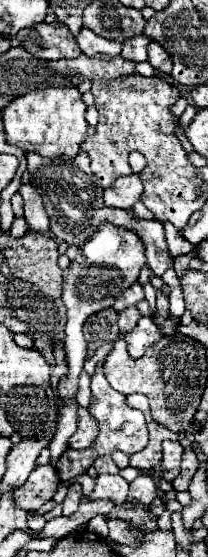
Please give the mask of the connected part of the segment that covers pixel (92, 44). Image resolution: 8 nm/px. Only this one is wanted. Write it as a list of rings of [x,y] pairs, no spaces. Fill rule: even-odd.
[[[81,28],[79,34],[75,36],[79,50],[85,56],[97,56],[97,54],[107,54],[107,56],[119,56],[121,54],[121,44],[115,40],[107,40],[107,38],[99,38],[95,36],[89,28]]]

